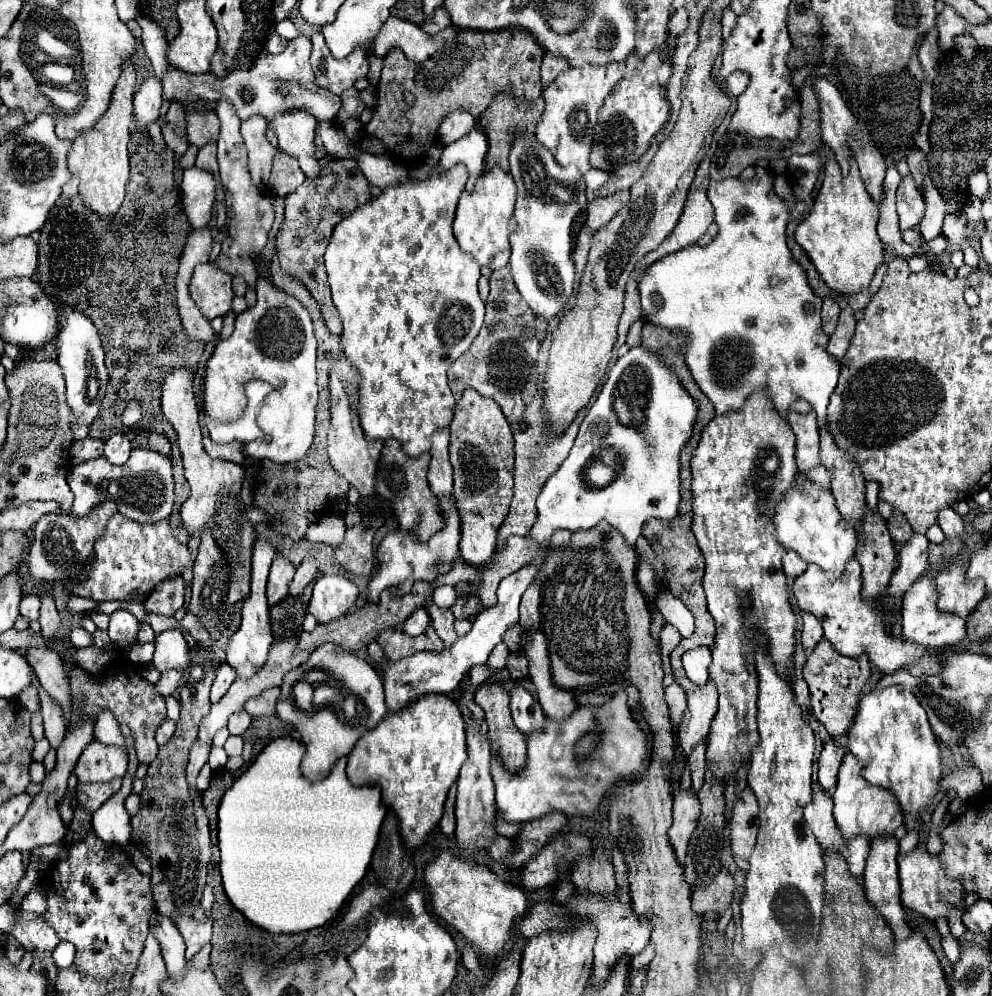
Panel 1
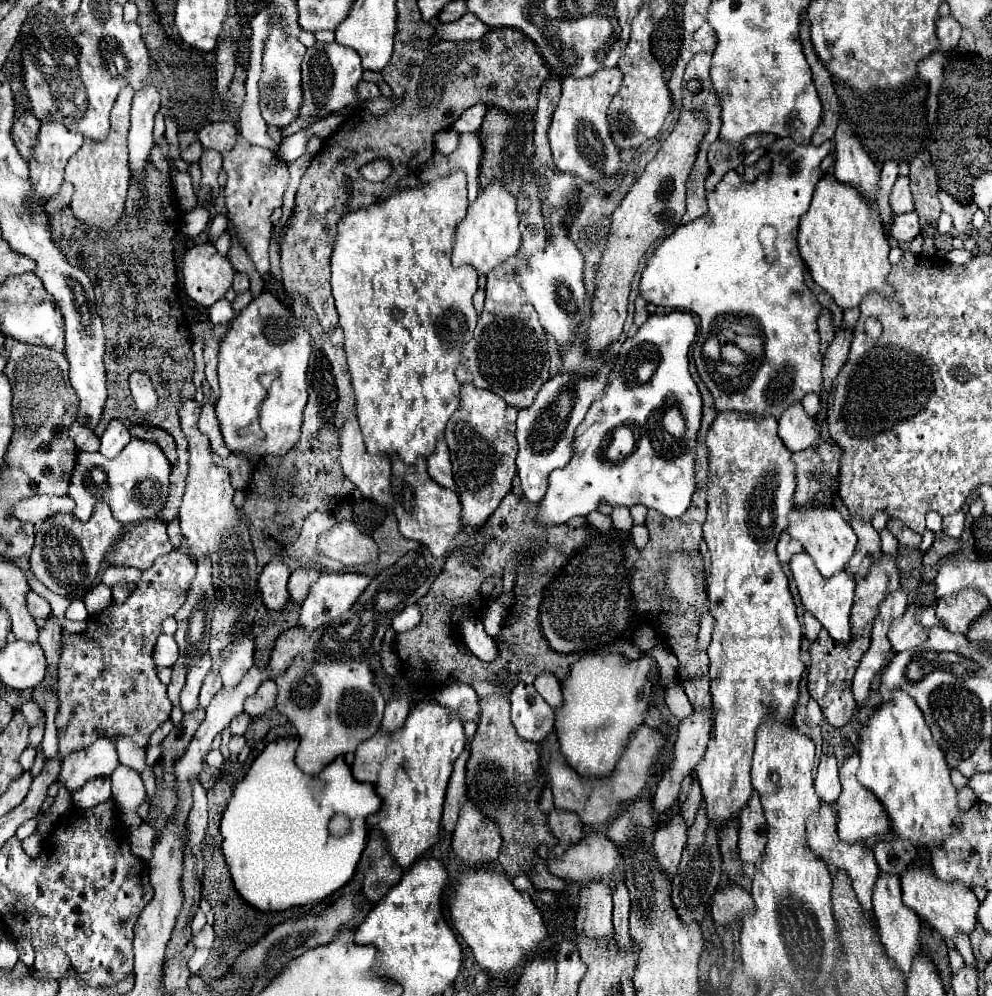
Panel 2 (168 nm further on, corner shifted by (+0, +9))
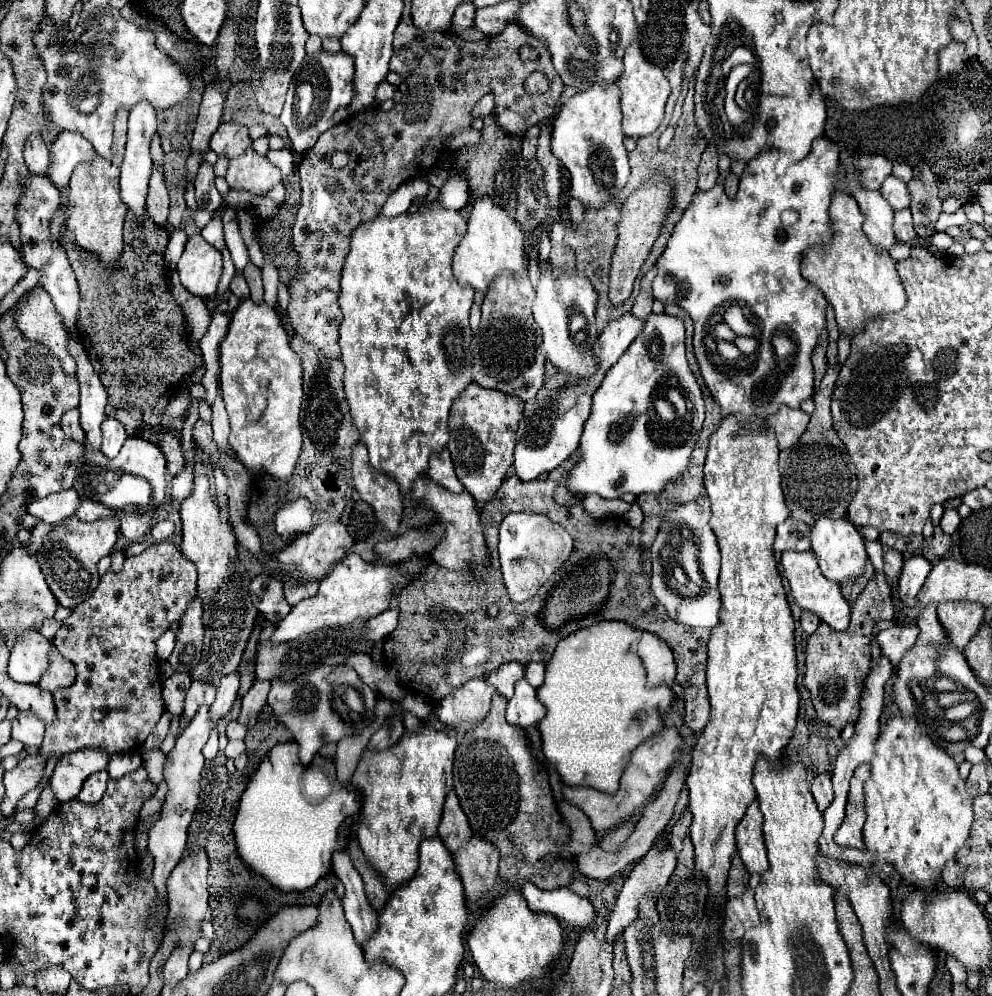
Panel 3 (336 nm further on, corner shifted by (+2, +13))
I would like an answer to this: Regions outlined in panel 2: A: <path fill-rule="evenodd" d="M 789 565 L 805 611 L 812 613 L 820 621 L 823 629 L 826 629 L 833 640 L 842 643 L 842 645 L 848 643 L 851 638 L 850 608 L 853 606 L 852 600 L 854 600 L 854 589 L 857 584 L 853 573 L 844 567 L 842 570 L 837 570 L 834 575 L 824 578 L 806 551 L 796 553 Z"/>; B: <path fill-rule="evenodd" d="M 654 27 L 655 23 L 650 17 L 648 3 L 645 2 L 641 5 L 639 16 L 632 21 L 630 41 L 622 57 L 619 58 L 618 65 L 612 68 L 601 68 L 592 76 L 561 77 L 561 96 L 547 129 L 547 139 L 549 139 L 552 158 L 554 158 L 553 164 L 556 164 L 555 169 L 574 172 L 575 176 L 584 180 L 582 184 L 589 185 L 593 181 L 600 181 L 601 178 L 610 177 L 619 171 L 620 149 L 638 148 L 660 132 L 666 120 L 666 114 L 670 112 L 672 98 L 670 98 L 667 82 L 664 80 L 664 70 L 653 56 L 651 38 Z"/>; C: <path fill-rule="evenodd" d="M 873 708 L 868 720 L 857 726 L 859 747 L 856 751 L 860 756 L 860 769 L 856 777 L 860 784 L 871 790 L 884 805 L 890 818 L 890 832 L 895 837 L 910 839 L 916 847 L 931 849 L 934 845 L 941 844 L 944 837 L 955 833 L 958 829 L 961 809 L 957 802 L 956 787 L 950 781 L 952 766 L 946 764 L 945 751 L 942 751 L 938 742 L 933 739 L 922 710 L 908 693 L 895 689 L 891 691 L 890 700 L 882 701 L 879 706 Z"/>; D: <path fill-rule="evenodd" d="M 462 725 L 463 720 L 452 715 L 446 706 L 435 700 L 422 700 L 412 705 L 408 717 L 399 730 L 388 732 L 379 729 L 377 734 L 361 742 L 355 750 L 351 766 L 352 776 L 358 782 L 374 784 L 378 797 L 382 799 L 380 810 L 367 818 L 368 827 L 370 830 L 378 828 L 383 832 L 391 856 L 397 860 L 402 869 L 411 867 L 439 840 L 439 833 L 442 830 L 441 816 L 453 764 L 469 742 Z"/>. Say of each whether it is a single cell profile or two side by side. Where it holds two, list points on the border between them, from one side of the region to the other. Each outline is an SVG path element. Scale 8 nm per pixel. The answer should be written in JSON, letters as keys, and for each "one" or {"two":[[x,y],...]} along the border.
{"A":"one","B":{"two":[[618,65],[622,78],[620,87],[608,104],[606,121],[610,139],[619,149]]},"C":"one","D":"one"}

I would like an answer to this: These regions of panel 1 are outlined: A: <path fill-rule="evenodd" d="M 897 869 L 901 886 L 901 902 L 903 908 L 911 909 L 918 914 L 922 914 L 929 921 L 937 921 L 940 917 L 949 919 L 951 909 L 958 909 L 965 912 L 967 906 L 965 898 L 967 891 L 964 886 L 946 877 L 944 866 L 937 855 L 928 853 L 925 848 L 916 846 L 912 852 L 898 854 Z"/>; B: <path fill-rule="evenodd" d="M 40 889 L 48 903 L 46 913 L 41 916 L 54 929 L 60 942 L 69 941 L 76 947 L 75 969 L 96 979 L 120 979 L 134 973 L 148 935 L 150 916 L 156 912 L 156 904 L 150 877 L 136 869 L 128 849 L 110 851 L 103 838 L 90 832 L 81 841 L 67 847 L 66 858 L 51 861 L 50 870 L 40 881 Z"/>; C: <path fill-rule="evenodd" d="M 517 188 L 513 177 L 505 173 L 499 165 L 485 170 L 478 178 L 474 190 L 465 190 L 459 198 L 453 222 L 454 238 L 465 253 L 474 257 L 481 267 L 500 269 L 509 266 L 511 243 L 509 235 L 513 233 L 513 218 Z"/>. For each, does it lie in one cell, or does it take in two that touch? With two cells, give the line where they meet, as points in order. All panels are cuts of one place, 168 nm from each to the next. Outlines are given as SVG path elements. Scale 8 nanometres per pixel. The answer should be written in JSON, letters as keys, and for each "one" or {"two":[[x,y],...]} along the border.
{"A":"one","B":"one","C":"one"}

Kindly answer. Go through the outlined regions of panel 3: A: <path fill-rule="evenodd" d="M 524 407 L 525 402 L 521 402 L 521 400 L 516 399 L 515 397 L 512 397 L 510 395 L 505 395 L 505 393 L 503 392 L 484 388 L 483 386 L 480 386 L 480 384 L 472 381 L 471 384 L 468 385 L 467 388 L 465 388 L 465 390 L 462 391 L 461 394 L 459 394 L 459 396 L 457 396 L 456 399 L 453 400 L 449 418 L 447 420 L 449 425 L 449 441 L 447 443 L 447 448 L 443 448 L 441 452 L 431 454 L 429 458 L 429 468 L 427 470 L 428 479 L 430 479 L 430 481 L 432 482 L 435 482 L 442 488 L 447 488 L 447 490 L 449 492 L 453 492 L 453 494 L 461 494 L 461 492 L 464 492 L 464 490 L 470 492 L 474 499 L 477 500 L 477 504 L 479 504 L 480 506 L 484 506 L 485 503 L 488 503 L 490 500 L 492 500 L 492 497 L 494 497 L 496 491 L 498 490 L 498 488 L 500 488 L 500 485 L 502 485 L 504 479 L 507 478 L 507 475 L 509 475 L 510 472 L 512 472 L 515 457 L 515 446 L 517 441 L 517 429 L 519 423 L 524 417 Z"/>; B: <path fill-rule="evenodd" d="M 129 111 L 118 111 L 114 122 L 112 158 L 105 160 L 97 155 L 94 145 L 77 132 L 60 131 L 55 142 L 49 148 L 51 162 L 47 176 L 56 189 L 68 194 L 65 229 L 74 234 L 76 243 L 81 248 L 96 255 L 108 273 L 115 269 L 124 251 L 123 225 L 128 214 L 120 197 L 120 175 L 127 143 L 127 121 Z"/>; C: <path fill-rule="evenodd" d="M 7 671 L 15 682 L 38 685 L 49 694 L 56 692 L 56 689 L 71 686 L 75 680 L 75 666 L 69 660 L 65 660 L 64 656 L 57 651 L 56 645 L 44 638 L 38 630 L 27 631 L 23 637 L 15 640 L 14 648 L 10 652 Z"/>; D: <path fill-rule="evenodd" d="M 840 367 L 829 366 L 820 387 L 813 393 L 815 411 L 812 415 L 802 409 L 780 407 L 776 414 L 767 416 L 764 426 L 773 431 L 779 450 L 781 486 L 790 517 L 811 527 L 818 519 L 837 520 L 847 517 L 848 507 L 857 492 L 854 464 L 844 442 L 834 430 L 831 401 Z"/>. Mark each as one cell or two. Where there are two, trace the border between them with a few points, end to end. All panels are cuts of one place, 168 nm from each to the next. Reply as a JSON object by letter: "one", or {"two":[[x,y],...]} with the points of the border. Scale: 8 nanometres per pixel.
{"A":{"two":[[447,448],[455,476],[465,489]]},"B":{"two":[[96,154],[92,162],[82,162],[72,171],[65,190]]},"C":{"two":[[52,644],[48,652],[47,668],[41,675],[38,684]]},"D":{"two":[[811,415],[805,430],[796,441],[789,447],[781,450]]}}

